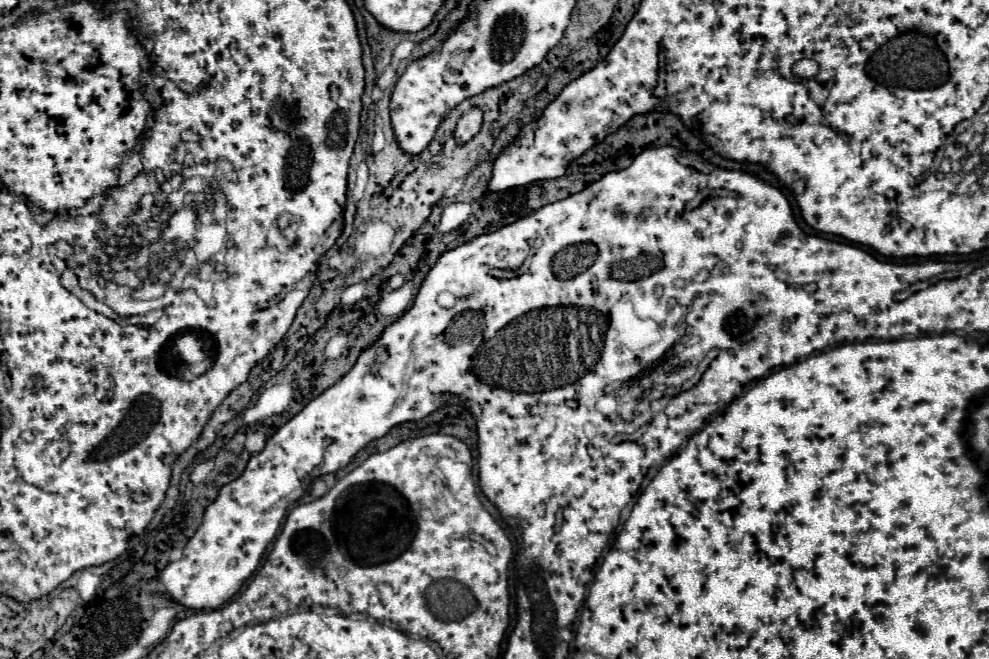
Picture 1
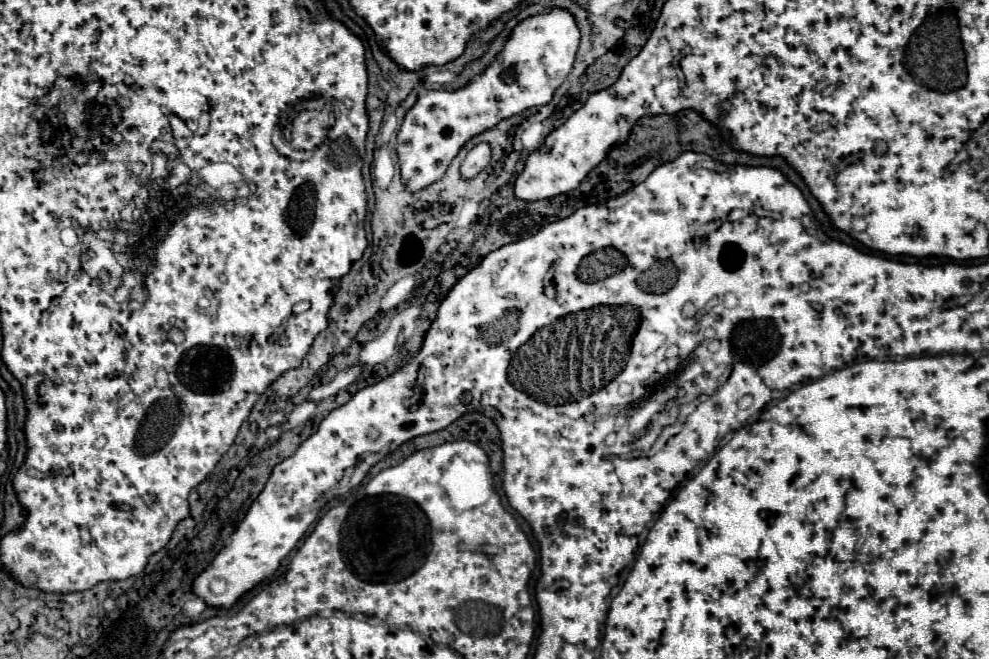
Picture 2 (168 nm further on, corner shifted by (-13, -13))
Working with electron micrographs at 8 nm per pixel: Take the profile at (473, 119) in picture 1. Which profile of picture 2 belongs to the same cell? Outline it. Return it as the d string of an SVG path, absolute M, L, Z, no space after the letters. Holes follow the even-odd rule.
M477 143L461 163L461 175L465 179L475 177L479 171L483 171L489 165L491 159L491 145L489 143Z

